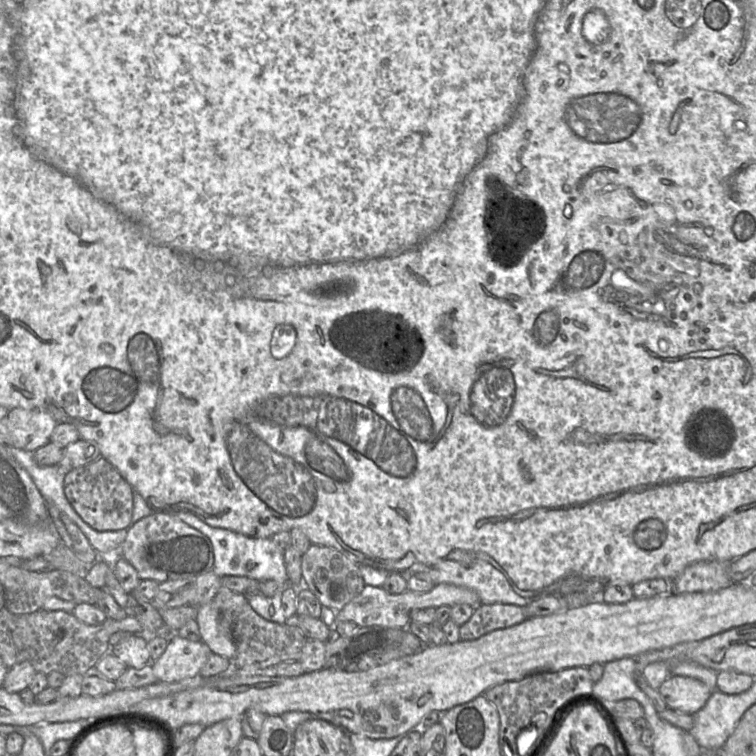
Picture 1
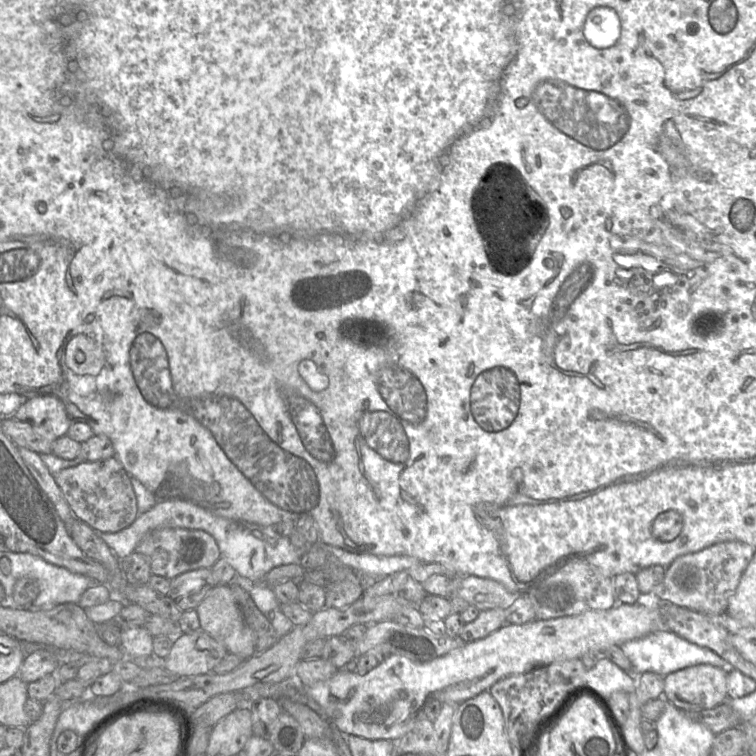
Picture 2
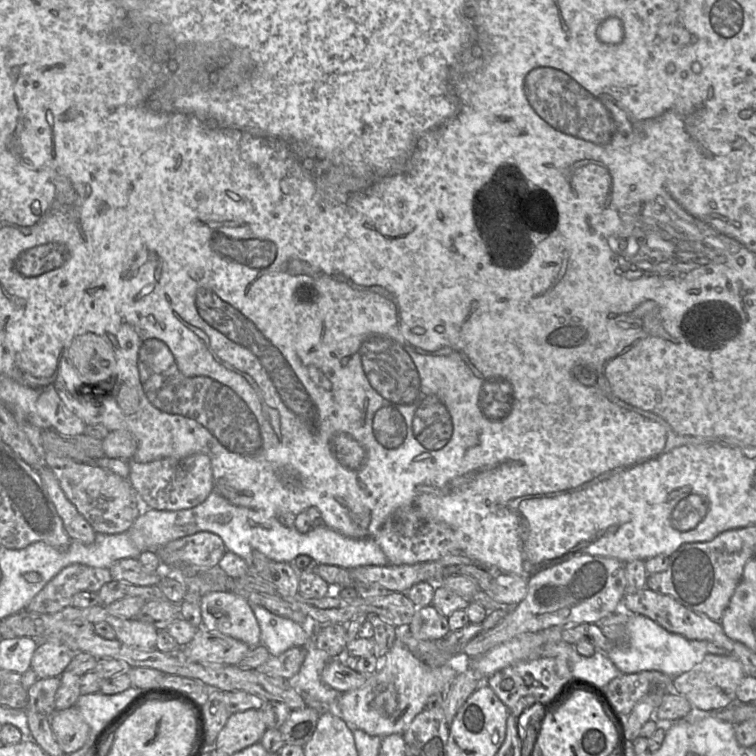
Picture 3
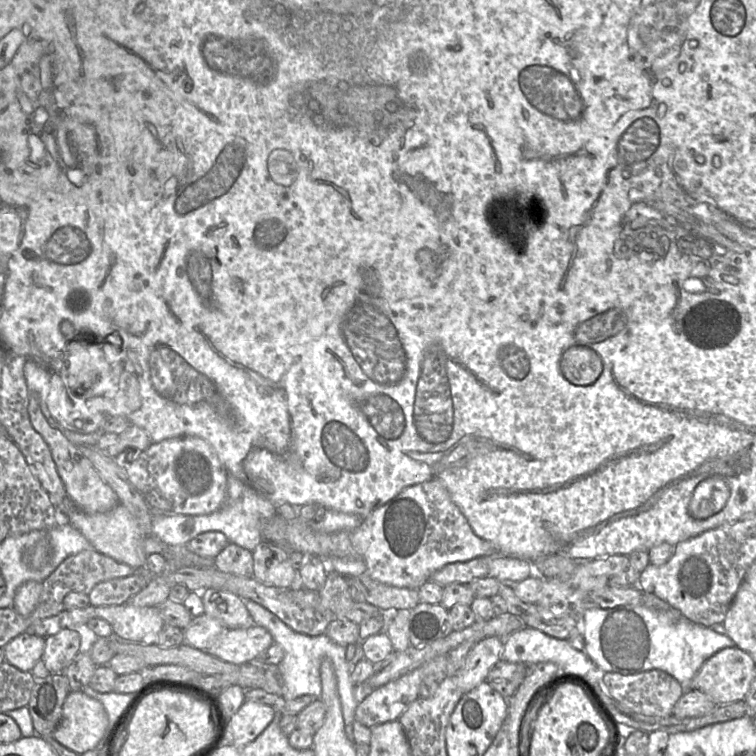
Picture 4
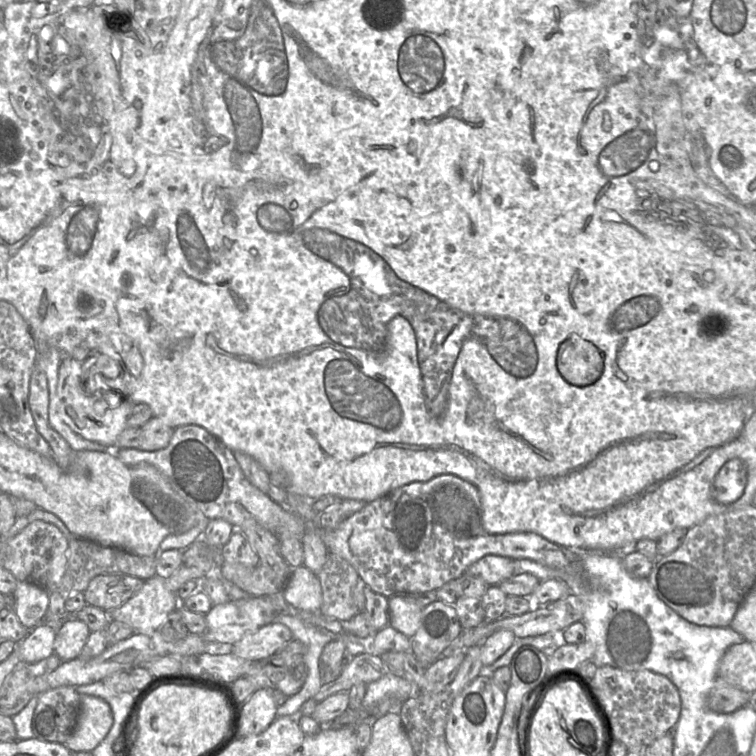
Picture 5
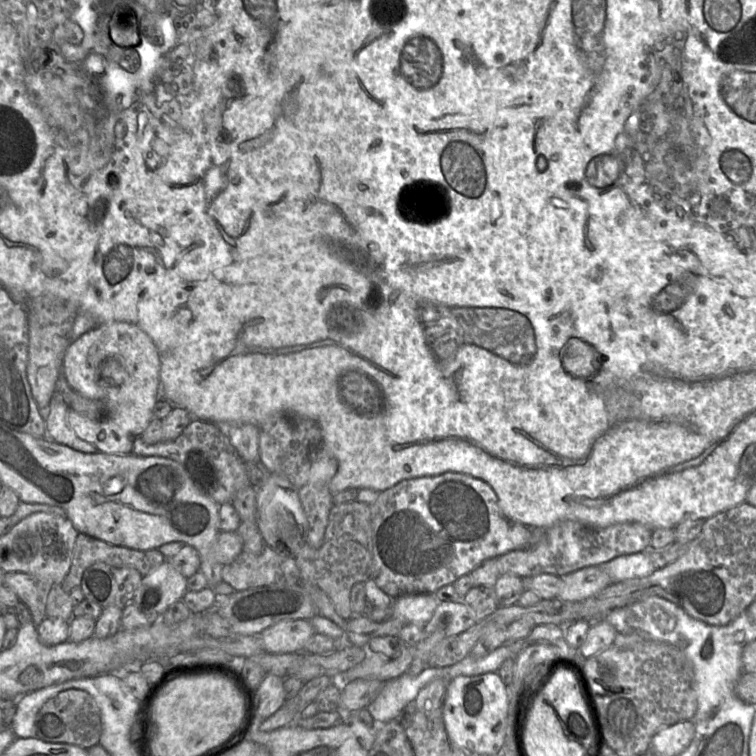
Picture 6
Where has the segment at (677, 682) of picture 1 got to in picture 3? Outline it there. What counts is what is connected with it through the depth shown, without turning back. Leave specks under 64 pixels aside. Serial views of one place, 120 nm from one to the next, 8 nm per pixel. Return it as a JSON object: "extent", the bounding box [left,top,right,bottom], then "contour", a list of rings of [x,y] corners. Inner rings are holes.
{"extent":[673,655,746,711],"contour":[[[707,655],[691,670],[673,678],[673,691],[685,696],[694,710],[718,711],[733,704],[736,691],[746,676],[739,660],[731,655]]]}

